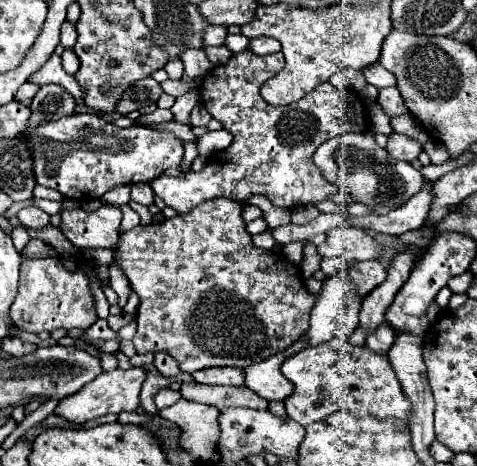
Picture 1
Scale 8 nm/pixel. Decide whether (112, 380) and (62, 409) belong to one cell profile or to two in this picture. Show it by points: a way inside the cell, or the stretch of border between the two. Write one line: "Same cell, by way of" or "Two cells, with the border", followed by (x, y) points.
Same cell, by way of (96, 403)

